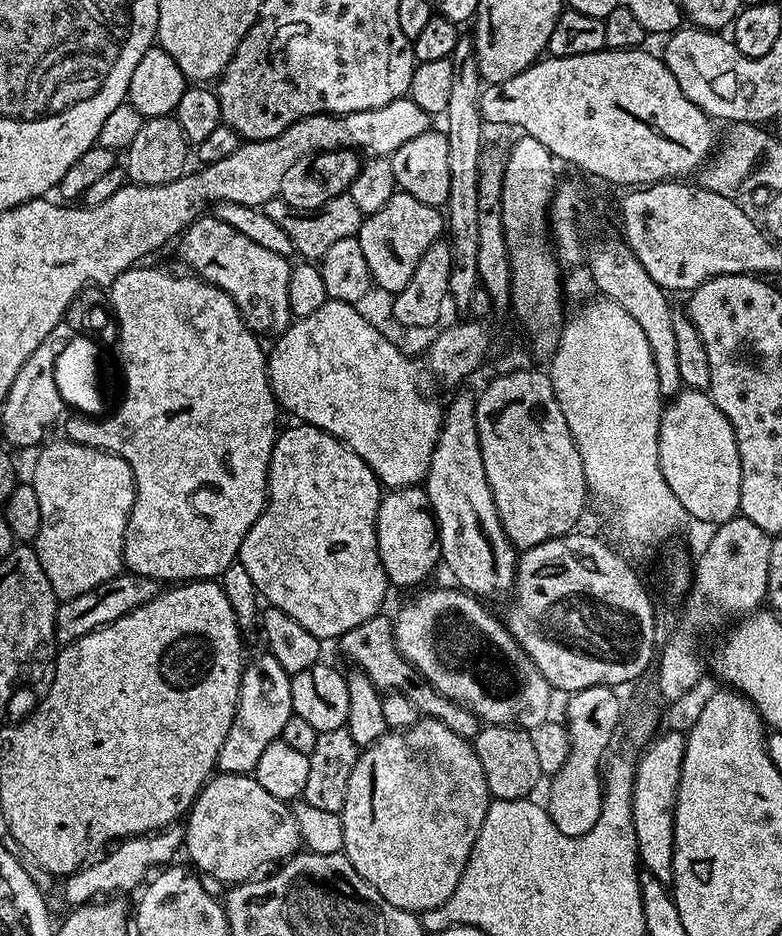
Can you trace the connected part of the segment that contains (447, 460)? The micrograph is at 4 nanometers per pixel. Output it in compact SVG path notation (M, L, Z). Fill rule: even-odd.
M462 392L456 395L450 402L448 408L445 407L444 420L440 427L439 440L436 443L434 454L431 455L428 473L424 479L424 489L430 498L432 512L436 516L437 537L440 545L441 561L448 566L449 572L452 574L453 580L463 591L470 593L478 598L484 596L496 596L500 592L508 591L515 585L516 561L518 559L517 549L513 547L505 531L502 530L501 519L498 518L497 506L494 505L493 492L490 490L489 483L486 482L485 464L482 462L481 446L477 438L477 412L476 412L476 396L473 393Z

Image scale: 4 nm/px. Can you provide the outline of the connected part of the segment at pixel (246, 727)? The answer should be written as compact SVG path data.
M261 654L257 660L249 659L240 679L234 722L226 734L226 742L222 742L216 768L221 773L233 772L239 776L255 773L258 758L262 758L270 742L280 739L282 726L293 715L292 677L278 666L278 658Z

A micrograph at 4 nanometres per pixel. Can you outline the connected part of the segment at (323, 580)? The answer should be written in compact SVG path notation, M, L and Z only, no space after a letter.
M296 422L293 425L293 428L288 428L285 432L283 429L277 435L276 445L268 467L268 502L264 505L264 513L258 518L258 522L254 522L254 526L250 526L250 530L242 542L238 564L239 567L244 567L249 582L268 599L267 603L271 607L290 614L290 618L294 618L294 622L306 626L306 630L310 630L310 634L319 636L321 641L335 641L342 634L346 634L346 630L354 630L354 626L358 626L361 622L369 620L371 616L377 615L383 609L380 607L384 604L384 595L390 591L388 575L384 573L376 541L376 519L378 518L382 485L370 470L368 463L354 450L350 450L344 441L339 440L336 436L331 436L329 432L323 432L312 424Z

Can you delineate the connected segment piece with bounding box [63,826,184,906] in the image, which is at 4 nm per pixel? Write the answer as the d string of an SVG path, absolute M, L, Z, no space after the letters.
M169 826L153 834L121 840L111 850L103 853L104 858L95 859L65 879L64 898L68 905L79 906L93 900L119 895L118 892L128 892L136 887L139 889L154 870L152 868L158 865L158 867L171 865L175 861L172 859L175 858L176 851L183 848L184 828L180 826Z

